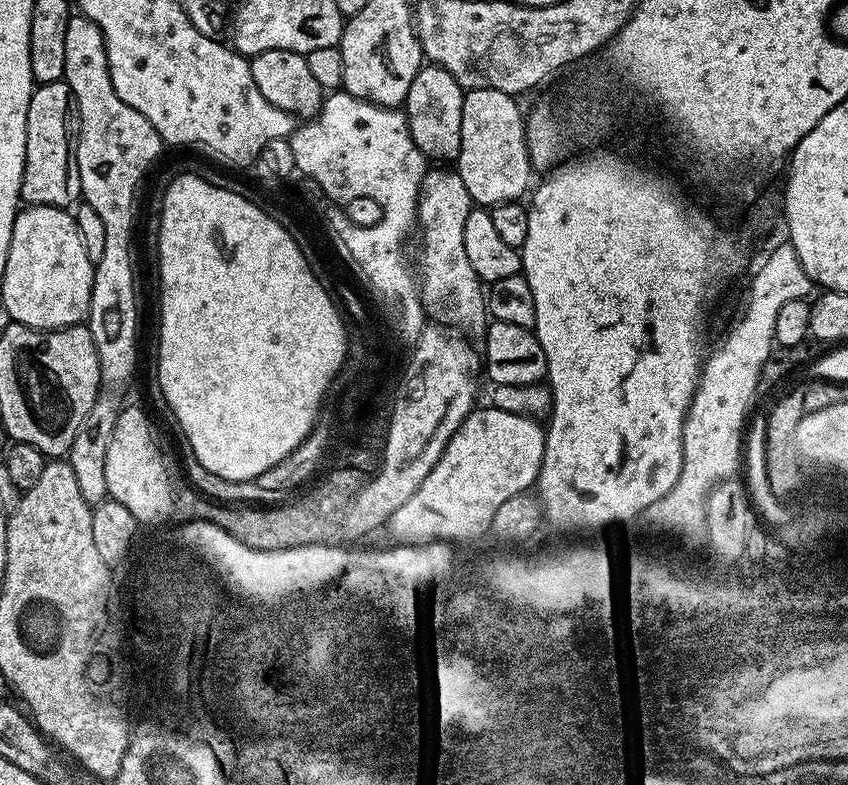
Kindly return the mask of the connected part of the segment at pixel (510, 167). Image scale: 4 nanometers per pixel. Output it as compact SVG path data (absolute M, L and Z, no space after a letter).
M469 88L464 93L462 102L462 146L454 161L455 171L460 173L462 182L466 182L466 190L470 190L473 201L480 206L493 204L511 204L521 199L524 191L529 191L533 183L534 169L530 162L528 143L526 142L525 113L520 113L521 101L510 94L502 94L502 90L493 88Z

